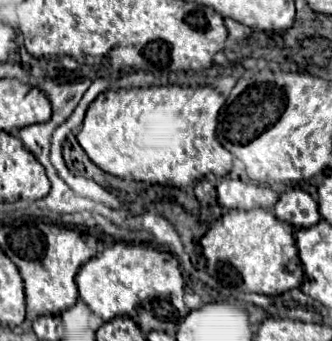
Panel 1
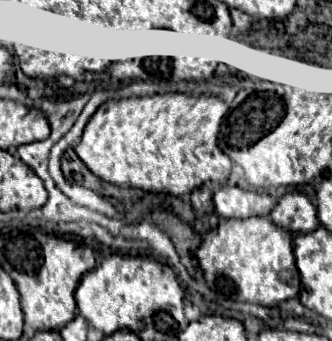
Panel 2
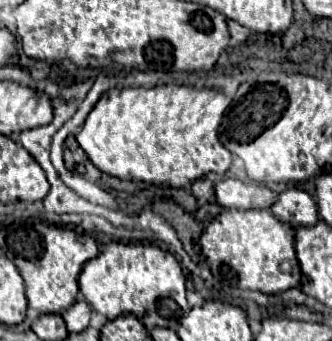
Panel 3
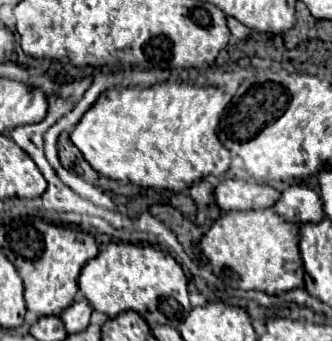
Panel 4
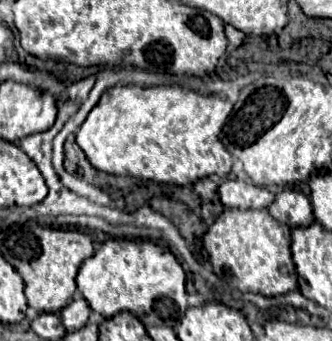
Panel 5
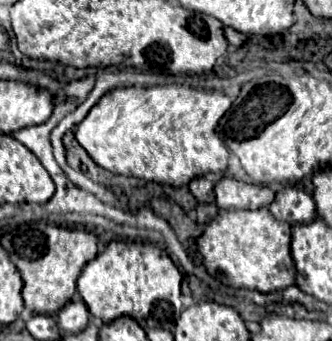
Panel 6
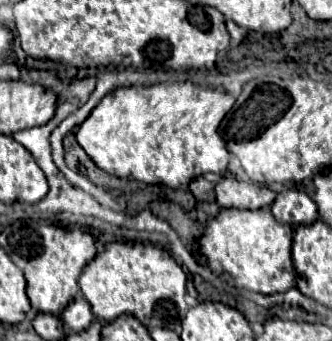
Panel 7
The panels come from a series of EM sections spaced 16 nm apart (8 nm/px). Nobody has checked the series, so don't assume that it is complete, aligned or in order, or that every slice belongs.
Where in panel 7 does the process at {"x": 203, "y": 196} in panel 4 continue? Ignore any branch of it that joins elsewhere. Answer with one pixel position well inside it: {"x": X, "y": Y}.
{"x": 204, "y": 190}

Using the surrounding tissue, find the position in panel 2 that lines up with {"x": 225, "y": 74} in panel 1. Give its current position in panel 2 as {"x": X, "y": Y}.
{"x": 227, "y": 84}

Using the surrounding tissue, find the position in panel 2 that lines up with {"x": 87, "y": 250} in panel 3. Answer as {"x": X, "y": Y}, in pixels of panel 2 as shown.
{"x": 85, "y": 262}

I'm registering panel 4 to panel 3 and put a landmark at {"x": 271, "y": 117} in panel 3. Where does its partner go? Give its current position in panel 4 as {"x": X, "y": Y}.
{"x": 271, "y": 114}

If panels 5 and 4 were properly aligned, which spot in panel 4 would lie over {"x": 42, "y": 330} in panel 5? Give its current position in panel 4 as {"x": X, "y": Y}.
{"x": 41, "y": 334}

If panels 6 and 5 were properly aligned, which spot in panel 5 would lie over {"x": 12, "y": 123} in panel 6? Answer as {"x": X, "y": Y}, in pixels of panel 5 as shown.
{"x": 18, "y": 130}

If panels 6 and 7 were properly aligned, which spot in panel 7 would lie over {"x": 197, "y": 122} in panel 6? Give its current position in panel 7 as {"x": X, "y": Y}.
{"x": 198, "y": 122}

